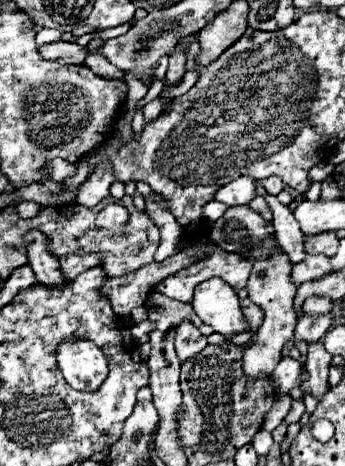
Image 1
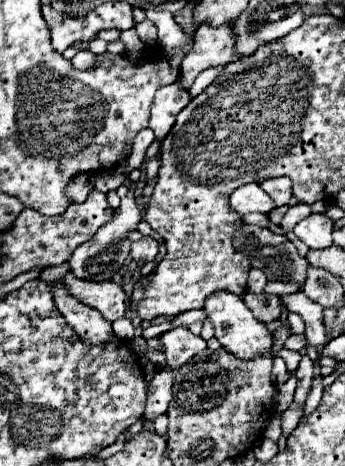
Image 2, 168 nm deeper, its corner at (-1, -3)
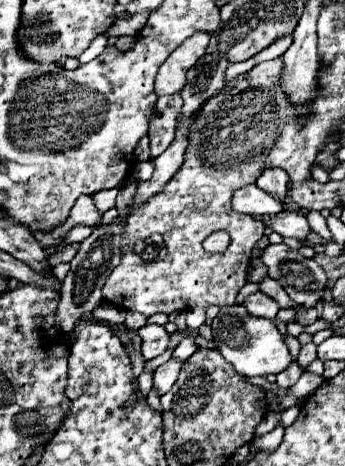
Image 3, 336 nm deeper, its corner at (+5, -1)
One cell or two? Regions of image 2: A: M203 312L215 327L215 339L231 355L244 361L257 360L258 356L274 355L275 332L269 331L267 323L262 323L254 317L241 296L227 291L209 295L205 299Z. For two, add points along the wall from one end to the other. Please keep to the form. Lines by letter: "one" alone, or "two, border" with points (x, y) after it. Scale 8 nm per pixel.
A: one

